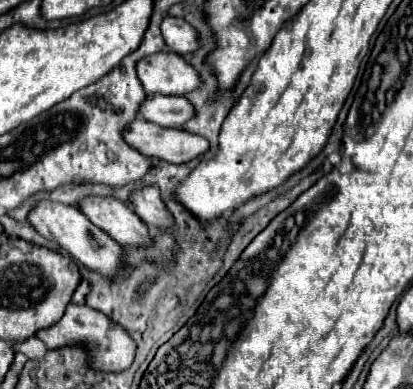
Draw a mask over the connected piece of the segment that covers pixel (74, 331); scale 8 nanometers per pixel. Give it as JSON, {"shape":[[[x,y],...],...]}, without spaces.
{"shape":[[[68,304],[64,316],[48,330],[40,330],[36,336],[48,346],[48,350],[74,346],[74,344],[84,346],[84,350],[92,350],[92,362],[90,362],[92,370],[120,372],[120,370],[126,370],[128,366],[132,366],[132,358],[136,356],[136,344],[132,342],[132,338],[128,338],[128,334],[124,334],[124,330],[120,330],[120,326],[114,324],[106,314],[102,314],[90,306]]]}

